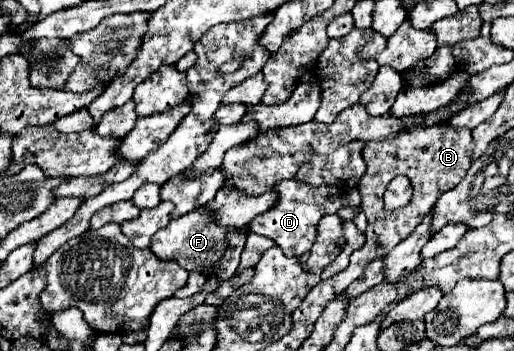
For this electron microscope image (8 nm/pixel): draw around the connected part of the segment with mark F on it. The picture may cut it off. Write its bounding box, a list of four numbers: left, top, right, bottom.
[149,209,227,275]

